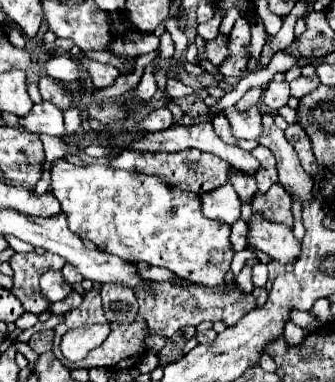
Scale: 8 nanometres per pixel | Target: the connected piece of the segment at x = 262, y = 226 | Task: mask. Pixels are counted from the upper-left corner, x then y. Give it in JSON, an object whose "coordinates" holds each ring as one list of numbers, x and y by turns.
{"coordinates":[[253,215,249,225,249,237,257,249,265,251,283,265,295,263,295,259,299,257,301,241,295,239,293,229,287,225,269,223,261,215]]}

